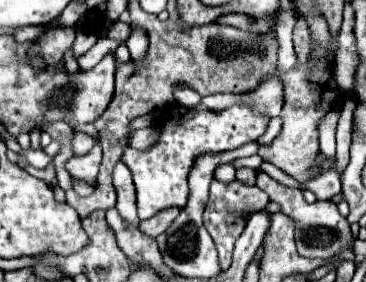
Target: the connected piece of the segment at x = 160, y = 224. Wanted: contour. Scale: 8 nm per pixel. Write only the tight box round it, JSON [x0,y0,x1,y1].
[140,207,180,237]

